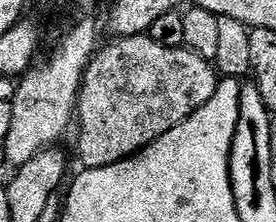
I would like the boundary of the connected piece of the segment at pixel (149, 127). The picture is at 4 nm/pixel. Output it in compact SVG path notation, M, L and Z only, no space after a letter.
M150 34L146 36L120 36L112 39L110 42L112 44L104 43L102 47L98 49L95 56L92 57L88 68L84 72L83 85L79 91L79 103L77 105L79 156L86 169L100 168L101 166L113 165L118 161L126 160L128 157L134 156L141 149L147 148L157 138L161 138L161 134L169 134L169 130L173 130L173 126L181 126L181 122L185 122L185 118L189 118L194 112L201 110L201 106L205 106L205 102L209 102L209 98L213 98L215 88L219 85L220 81L220 77L217 75L212 61L201 58L195 52L190 52L185 47L170 48L169 46L160 46L159 43L153 42L153 38Z

